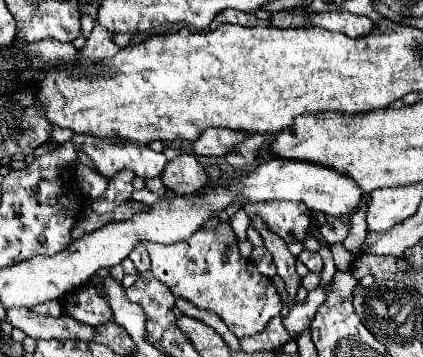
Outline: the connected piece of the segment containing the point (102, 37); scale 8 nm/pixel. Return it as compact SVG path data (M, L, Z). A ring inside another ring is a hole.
M95 24L95 28L91 30L91 36L87 38L87 44L81 52L89 58L103 60L103 58L115 56L119 52L119 46L113 42L109 30L105 30L101 24Z

